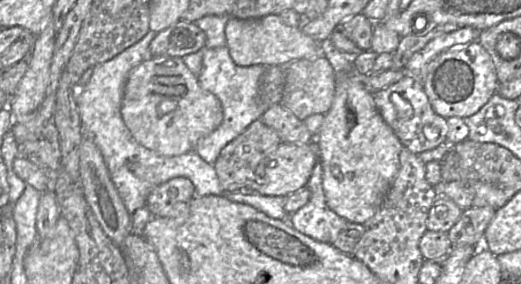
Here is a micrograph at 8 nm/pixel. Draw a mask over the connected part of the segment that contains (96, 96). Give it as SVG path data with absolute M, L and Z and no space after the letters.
M149 30L142 39L112 59L95 65L88 82L83 87L74 88L83 135L90 137L99 149L109 177L130 215L131 234L140 237L152 218L146 205L147 197L158 185L173 178L184 177L190 180L198 197L224 193L214 167L199 157L195 150L179 156L157 155L137 143L123 121L121 105L129 72L153 57L149 47L156 34Z

